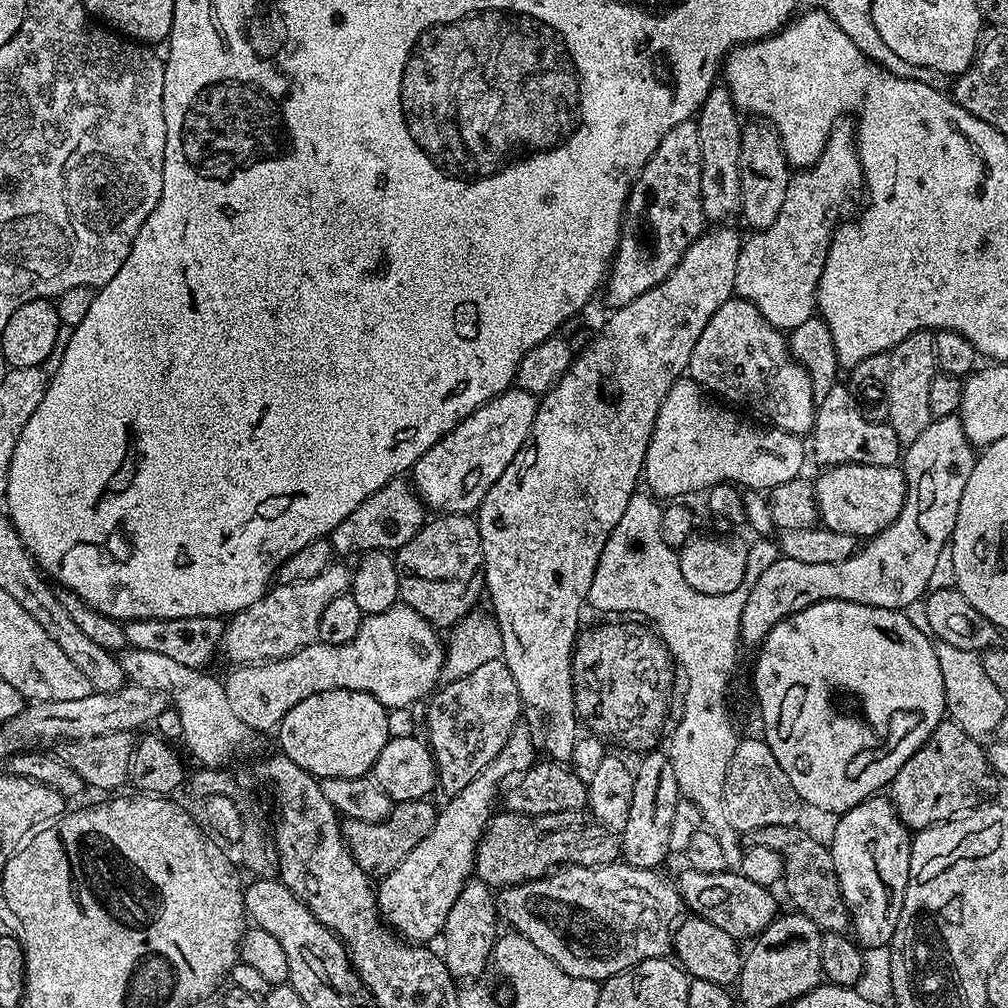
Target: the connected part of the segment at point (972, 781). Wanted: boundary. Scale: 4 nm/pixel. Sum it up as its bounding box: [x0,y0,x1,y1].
[890,718,997,830]

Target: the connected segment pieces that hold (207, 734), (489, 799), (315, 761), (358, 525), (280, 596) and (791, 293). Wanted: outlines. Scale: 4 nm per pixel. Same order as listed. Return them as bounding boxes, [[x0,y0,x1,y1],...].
[[118,648,250,766],[376,726,537,942],[279,690,390,778],[330,478,426,556],[222,562,352,666],[734,122,864,330]]

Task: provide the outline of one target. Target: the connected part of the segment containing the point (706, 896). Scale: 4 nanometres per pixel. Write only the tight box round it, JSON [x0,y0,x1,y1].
[678,867,778,941]

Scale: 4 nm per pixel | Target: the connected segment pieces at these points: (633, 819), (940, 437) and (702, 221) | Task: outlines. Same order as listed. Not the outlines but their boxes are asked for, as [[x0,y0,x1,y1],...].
[[619,750,682,869],[741,415,977,646],[606,119,706,309]]

